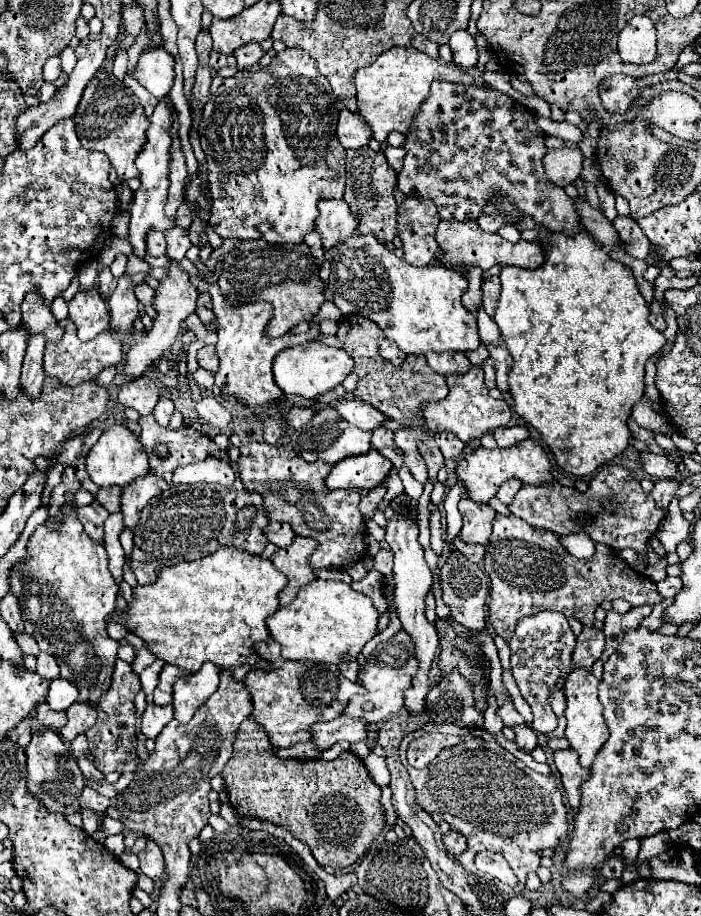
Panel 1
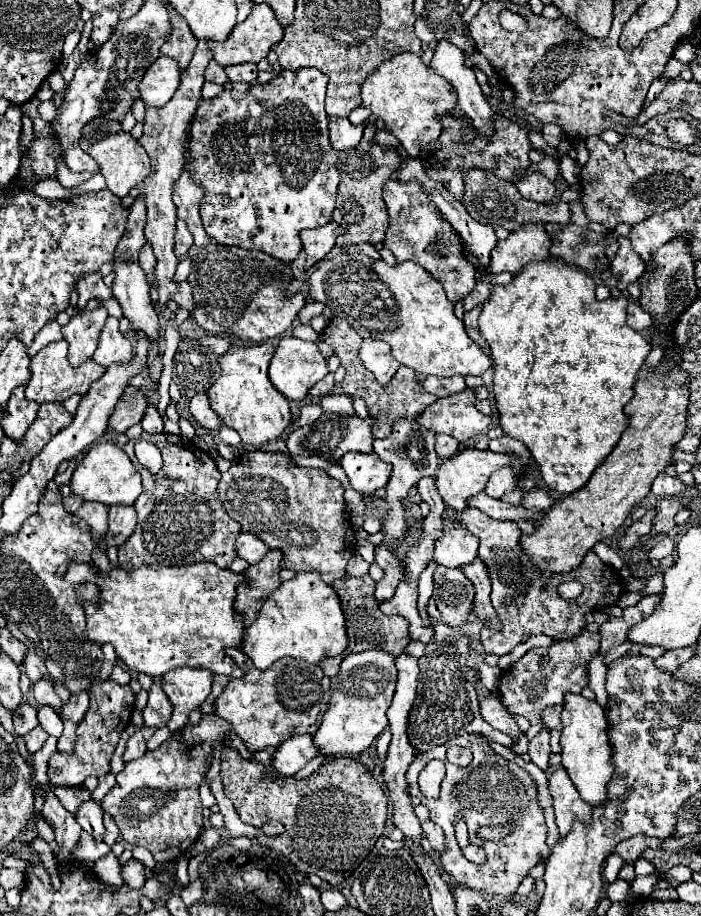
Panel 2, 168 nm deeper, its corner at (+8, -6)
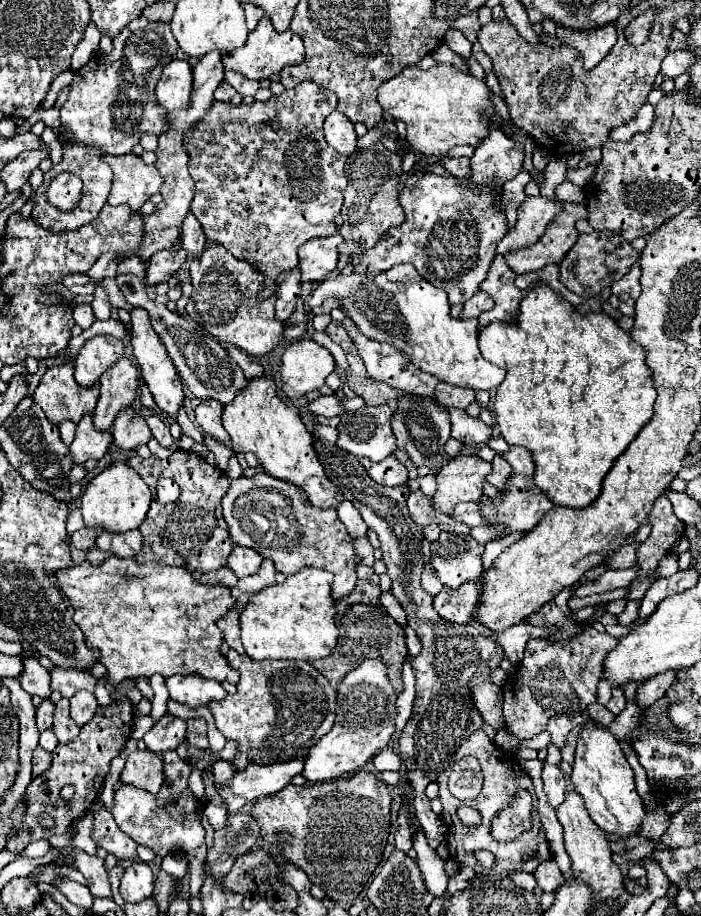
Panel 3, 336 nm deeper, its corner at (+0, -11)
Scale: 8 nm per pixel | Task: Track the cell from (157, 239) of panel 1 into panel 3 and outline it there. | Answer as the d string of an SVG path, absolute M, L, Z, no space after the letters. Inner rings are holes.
M181 246L157 252L147 264L147 278L145 278L147 286L167 282L173 276L173 272L177 272L183 266L185 260L187 260L187 252Z

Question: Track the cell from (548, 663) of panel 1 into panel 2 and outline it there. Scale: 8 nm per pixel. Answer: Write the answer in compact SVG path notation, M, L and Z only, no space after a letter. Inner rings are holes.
M543 727L531 741L529 741L529 757L531 757L531 763L535 763L537 767L541 767L543 771L549 767L549 755L551 755L551 749L549 749L549 729Z

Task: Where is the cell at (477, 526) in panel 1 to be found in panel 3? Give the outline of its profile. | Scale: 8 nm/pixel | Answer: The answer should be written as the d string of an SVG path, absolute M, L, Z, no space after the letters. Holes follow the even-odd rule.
M441 532L439 540L431 544L431 568L435 572L435 576L441 580L443 586L447 588L459 588L461 584L469 582L469 580L479 580L481 572L483 572L483 556L485 546L479 544L477 540L473 540L471 536L457 536L451 532Z

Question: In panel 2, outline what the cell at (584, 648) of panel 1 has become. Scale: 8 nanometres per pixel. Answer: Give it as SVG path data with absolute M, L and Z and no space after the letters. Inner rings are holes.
M587 629L581 631L575 639L569 641L557 641L553 647L535 647L529 649L513 667L511 671L503 671L501 675L501 683L499 683L499 693L501 693L501 701L503 705L517 715L523 715L531 721L531 725L541 723L539 715L545 707L549 705L557 705L563 703L563 695L567 691L573 693L581 693L581 689L587 685L589 677L587 677L587 663L591 661L591 657L599 651L599 633L589 633ZM543 651L547 651L547 655L551 655L551 663L547 663L547 671L539 671L539 655L543 655Z

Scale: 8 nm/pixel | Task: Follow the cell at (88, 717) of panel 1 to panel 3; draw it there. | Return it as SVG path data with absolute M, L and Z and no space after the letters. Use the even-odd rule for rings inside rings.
M81 690L71 698L71 718L79 726L87 724L91 720L91 716L95 714L95 710L97 710L97 700L95 700L93 692Z

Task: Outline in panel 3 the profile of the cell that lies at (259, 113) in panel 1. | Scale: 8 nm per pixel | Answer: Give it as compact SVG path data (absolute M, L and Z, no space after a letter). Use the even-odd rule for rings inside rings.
M303 82L293 90L285 90L271 102L255 102L251 106L229 106L213 102L205 118L201 118L185 138L189 154L189 172L195 180L195 196L191 212L201 222L209 242L221 244L237 260L253 264L265 276L265 288L259 300L275 294L275 278L281 272L297 268L297 248L311 238L337 234L341 220L345 178L345 156L335 152L323 138L323 122L337 108L333 92L315 84Z

